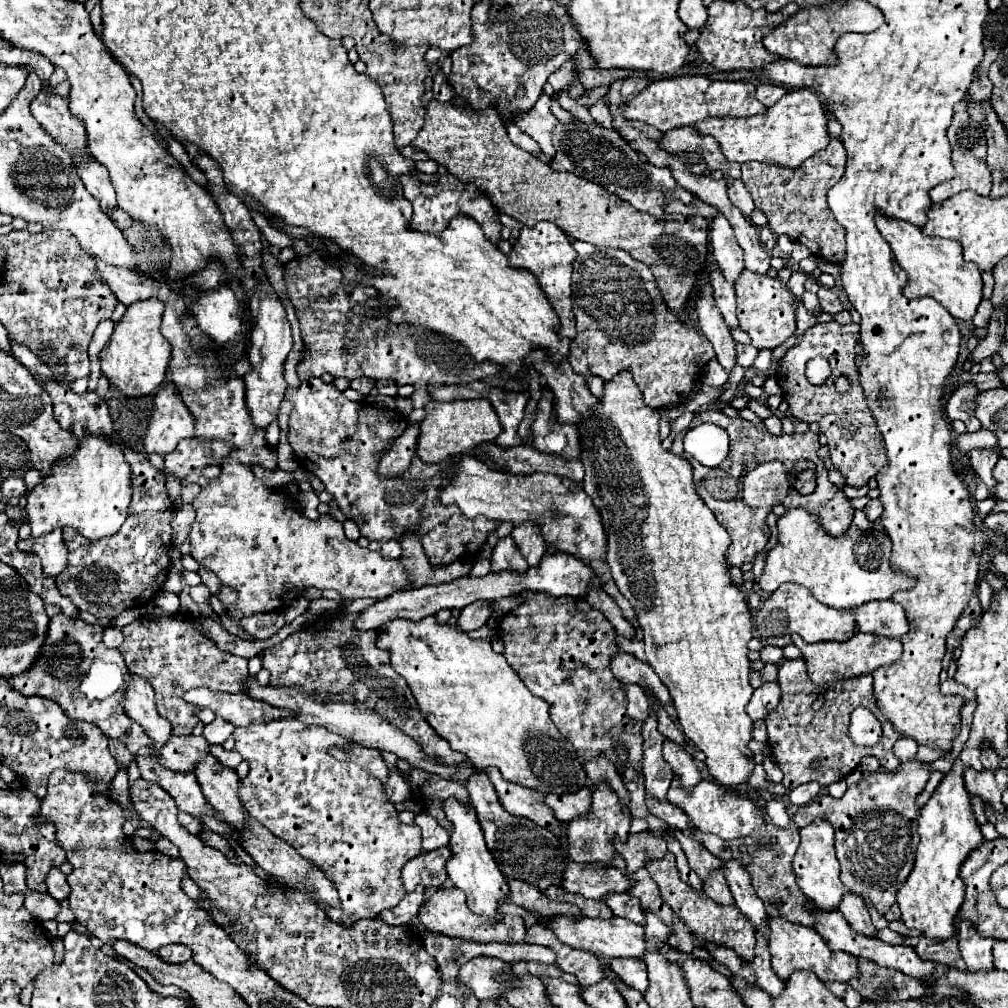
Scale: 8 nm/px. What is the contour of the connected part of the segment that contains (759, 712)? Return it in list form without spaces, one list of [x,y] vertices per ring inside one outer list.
[[[766,682],[754,690],[748,702],[748,714],[752,720],[762,720],[780,700],[780,688],[776,682]]]

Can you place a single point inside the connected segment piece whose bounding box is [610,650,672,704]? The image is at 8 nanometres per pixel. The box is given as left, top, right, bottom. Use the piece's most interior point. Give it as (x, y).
(624, 666)

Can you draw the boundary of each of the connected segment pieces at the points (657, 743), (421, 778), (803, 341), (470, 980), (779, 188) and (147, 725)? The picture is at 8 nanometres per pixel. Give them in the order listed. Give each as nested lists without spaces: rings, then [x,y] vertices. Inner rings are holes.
[[[654,712],[642,724],[644,732],[644,768],[642,774],[646,778],[646,790],[656,798],[666,798],[666,790],[674,778],[674,770],[662,756],[662,734],[658,732],[658,720]]]
[[[412,768],[410,774],[402,774],[402,776],[408,780],[408,784],[412,788],[412,800],[422,806],[422,812],[434,816],[440,822],[440,826],[444,826],[446,830],[450,830],[452,824],[444,816],[442,802],[450,796],[456,796],[464,804],[470,802],[466,788],[458,782],[444,780],[440,776],[434,776],[430,772],[424,772],[418,768]]]
[[[818,322],[812,328],[808,328],[802,336],[798,336],[798,342],[792,348],[788,348],[786,356],[780,360],[778,370],[776,370],[778,386],[782,388],[782,394],[790,404],[790,414],[804,422],[816,422],[820,426],[820,432],[828,438],[832,464],[844,474],[846,484],[854,488],[866,486],[868,480],[874,478],[880,472],[880,468],[886,464],[884,440],[876,428],[872,410],[868,408],[864,400],[864,390],[858,384],[858,370],[854,362],[858,330],[860,326],[854,322],[850,324]],[[818,354],[828,358],[832,366],[832,376],[828,378],[824,386],[812,386],[804,374],[806,362]],[[838,376],[846,376],[850,382],[850,390],[846,394],[836,392],[834,380]]]
[[[476,956],[470,962],[462,964],[458,972],[458,984],[470,988],[478,1000],[498,998],[510,986],[510,980],[502,978],[502,972],[508,972],[510,968],[512,966],[508,962],[502,962],[498,958]]]
[[[830,136],[830,142],[816,156],[808,158],[800,168],[782,168],[766,162],[744,162],[742,164],[742,182],[754,198],[758,210],[768,218],[768,228],[776,236],[790,236],[792,240],[806,244],[814,256],[820,256],[828,262],[844,260],[844,228],[834,220],[826,204],[826,192],[832,188],[844,172],[846,152],[838,138]]]
[[[134,674],[122,704],[126,708],[126,714],[132,720],[136,720],[144,728],[144,732],[152,738],[154,748],[162,748],[166,740],[172,736],[172,728],[170,728],[170,722],[166,722],[166,718],[162,718],[156,712],[152,686],[144,678]]]

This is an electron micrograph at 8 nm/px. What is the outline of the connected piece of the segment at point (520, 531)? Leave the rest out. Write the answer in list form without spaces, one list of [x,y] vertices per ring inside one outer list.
[[[518,524],[512,530],[512,538],[524,554],[526,562],[530,566],[538,566],[540,558],[546,552],[546,542],[542,540],[542,536],[538,536],[538,528],[534,528],[534,524]]]

